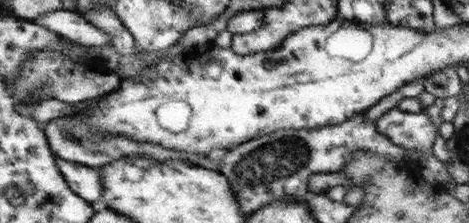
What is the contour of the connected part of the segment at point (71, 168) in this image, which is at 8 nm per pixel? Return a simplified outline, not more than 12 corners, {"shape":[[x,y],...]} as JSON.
{"shape":[[58,157],[70,186],[91,203],[103,199],[93,167]]}

